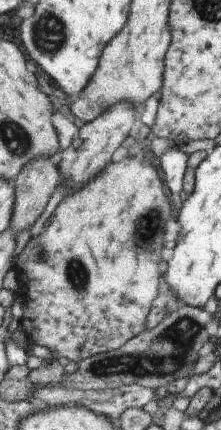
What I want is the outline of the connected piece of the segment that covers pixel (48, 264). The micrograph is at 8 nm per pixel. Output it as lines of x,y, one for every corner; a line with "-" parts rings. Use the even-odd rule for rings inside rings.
123,153
119,154
115,162
111,163
99,176
96,176
79,191
65,196
49,217
43,232
29,240
23,252
21,252
16,262
20,296
23,300
23,314
18,325
24,329
27,336
31,337
33,343
45,346
45,348
51,350
53,358
67,358
77,364
81,364
90,356
114,351
125,346
134,336
143,333
143,330
145,330
147,316
149,316
149,312
153,308
155,298
161,292
161,280
163,280
163,272
165,272
161,268
161,262
163,262
161,250
163,250
163,244
165,244
165,240
163,240
165,226
171,220
171,216
173,216
173,210
171,210
171,204
169,204
169,198
165,194
165,186
163,186
163,180
161,180
157,168
149,160
144,160
141,156
130,158
123,156

